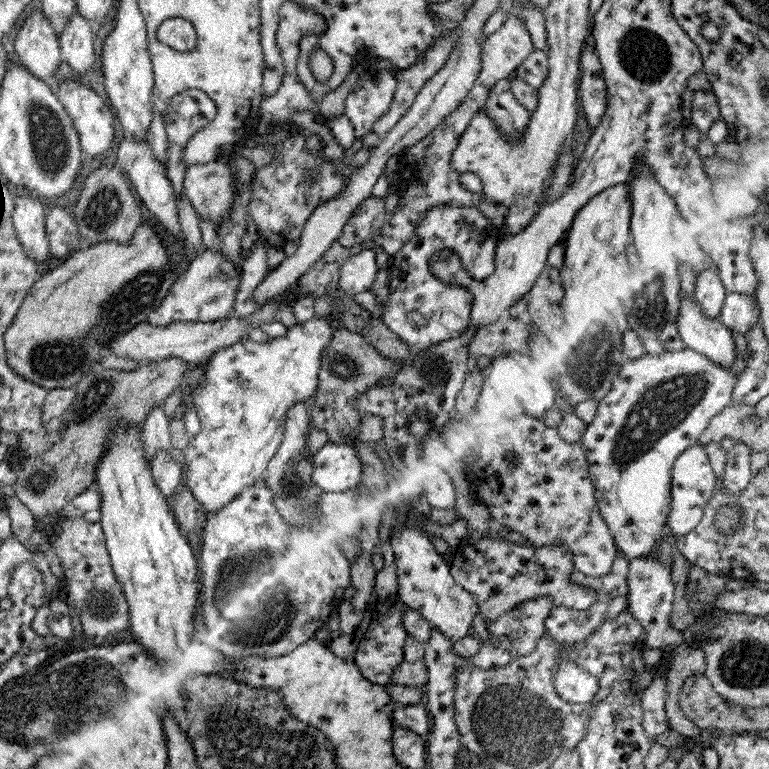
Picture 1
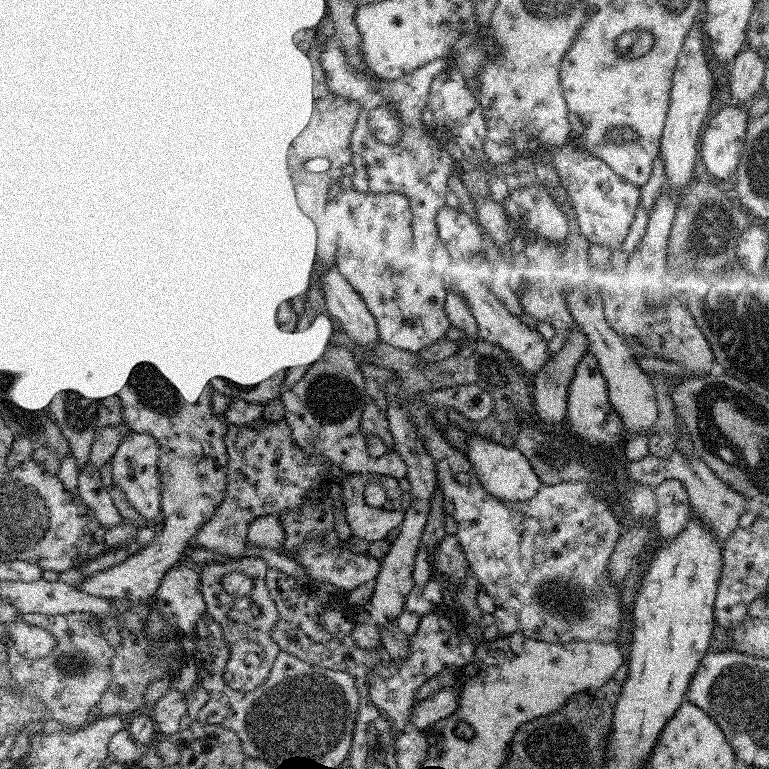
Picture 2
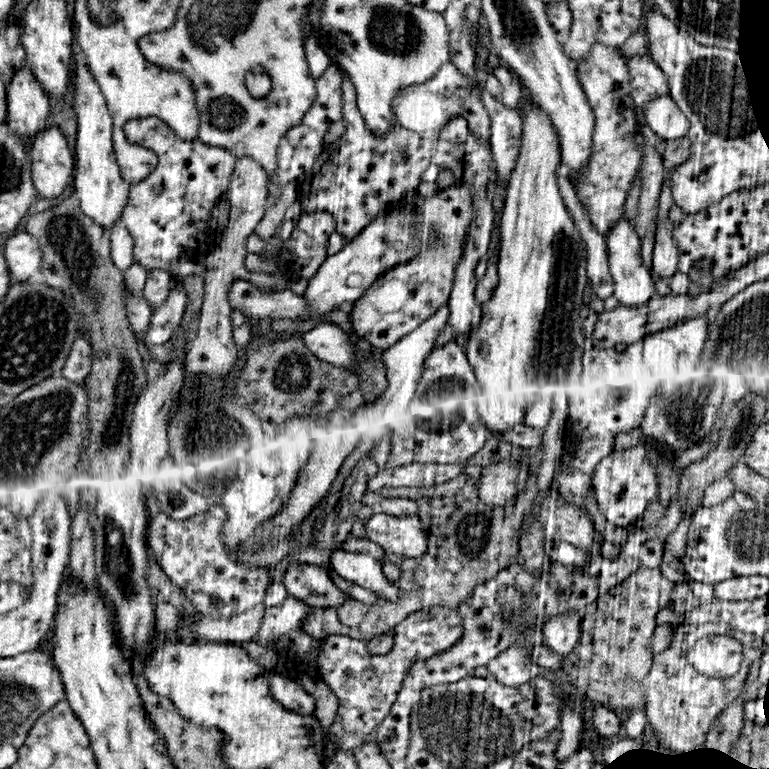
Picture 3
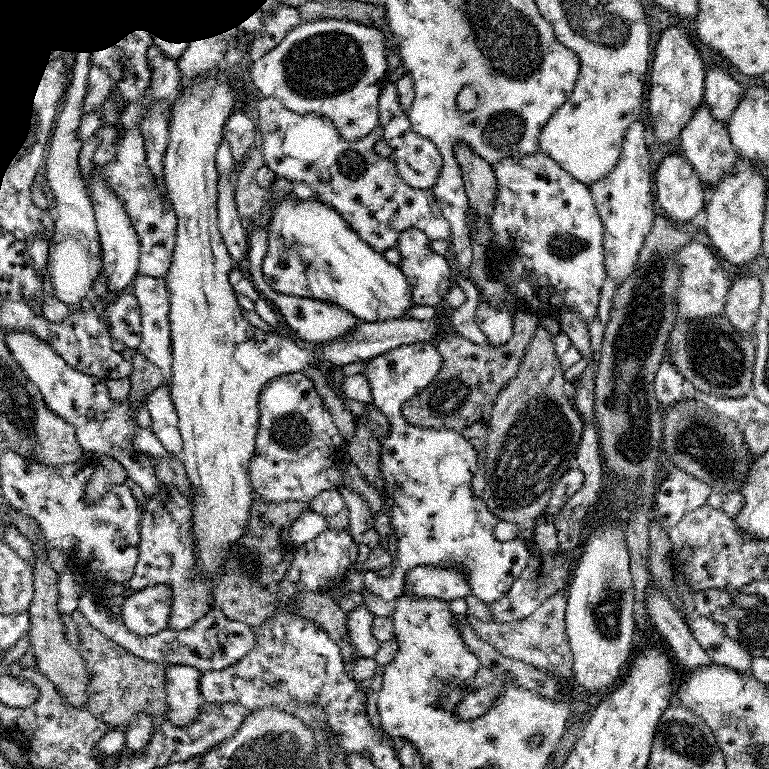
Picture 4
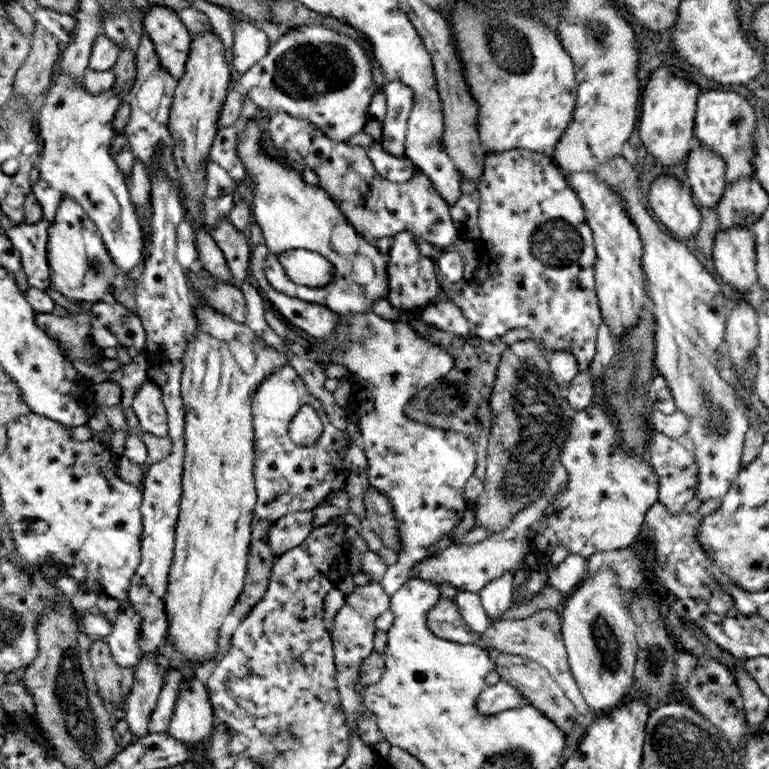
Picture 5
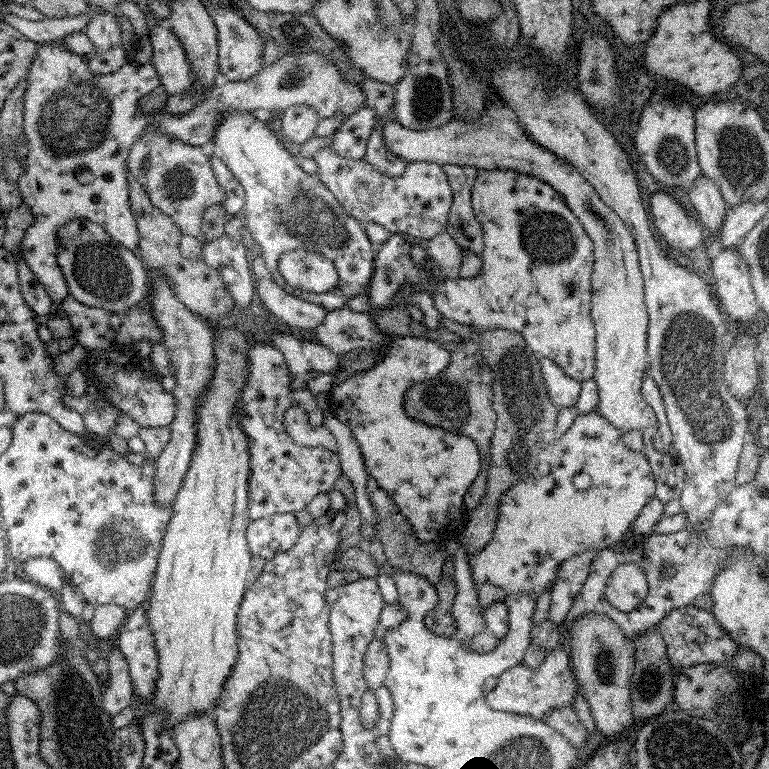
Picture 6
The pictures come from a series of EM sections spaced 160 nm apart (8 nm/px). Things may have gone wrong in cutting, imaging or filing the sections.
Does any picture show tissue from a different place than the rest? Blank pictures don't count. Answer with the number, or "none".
none

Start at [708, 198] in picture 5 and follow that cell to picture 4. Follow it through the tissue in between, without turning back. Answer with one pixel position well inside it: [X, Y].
[706, 145]

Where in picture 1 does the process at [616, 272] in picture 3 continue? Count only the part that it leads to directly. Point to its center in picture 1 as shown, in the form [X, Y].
[697, 332]

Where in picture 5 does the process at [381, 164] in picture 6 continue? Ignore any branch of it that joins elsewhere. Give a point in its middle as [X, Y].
[399, 98]

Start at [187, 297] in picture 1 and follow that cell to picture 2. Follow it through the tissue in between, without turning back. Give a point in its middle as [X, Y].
[671, 332]

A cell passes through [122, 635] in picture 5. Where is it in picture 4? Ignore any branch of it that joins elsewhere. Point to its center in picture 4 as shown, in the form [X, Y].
[147, 611]

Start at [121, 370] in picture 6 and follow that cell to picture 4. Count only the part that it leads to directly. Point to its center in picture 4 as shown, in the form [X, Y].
[165, 426]

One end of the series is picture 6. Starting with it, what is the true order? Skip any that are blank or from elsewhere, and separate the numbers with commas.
6, 5, 4, 3, 2, 1

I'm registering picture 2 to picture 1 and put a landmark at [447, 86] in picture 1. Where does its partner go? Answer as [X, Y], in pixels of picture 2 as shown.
[378, 86]

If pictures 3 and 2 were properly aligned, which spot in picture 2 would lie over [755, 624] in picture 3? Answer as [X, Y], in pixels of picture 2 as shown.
[1, 606]

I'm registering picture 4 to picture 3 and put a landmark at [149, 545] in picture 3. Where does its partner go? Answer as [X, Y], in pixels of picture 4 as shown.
[582, 559]

